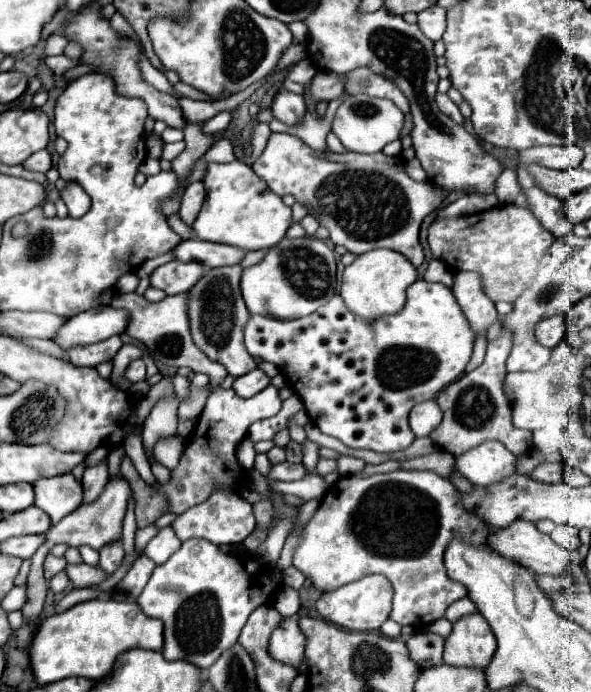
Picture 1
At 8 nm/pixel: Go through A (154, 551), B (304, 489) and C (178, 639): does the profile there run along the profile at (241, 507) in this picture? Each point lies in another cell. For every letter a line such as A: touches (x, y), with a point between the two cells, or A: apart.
A: touches (176, 533)
B: apart
C: touches (202, 538)

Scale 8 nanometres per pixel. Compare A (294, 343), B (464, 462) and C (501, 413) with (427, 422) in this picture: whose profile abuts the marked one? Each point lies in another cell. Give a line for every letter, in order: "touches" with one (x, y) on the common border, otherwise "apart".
A: touches (410, 411)
B: apart
C: touches (441, 418)

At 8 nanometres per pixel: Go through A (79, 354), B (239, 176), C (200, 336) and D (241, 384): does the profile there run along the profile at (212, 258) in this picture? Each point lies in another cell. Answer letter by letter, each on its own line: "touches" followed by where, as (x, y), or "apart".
A: apart
B: touches (221, 243)
C: touches (221, 266)
D: apart

